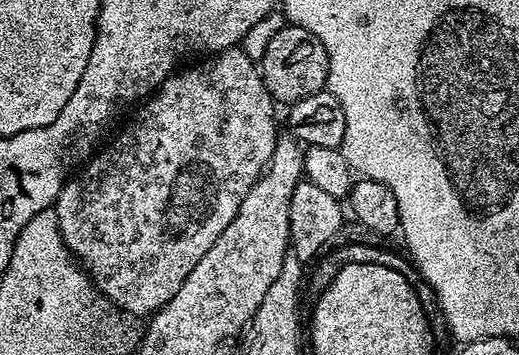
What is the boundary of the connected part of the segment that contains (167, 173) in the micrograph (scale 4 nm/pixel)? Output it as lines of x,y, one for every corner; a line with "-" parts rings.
240,45
230,46
228,50
220,50
218,54
208,55
194,62
197,62
194,66
189,66
186,70
181,68
170,74
138,105
142,106
134,112
133,119
105,147
102,145
66,181
52,207
57,217
59,232
73,257
88,274
98,292
107,301
113,303
118,310
129,316
134,316
133,314
152,315
169,303
171,296
175,296
175,292
179,292
179,288
183,284
183,280
187,280
191,268
195,268
195,264
199,264
199,260
203,260
203,256
211,248
211,244
215,244
215,240
219,240
223,228
227,228
227,224
231,224
231,220
235,218
235,212
239,212
239,204
243,202
243,196
253,187
257,177
265,171
265,165
268,164
279,137
277,122
273,119
274,100
263,84
258,63
250,59

